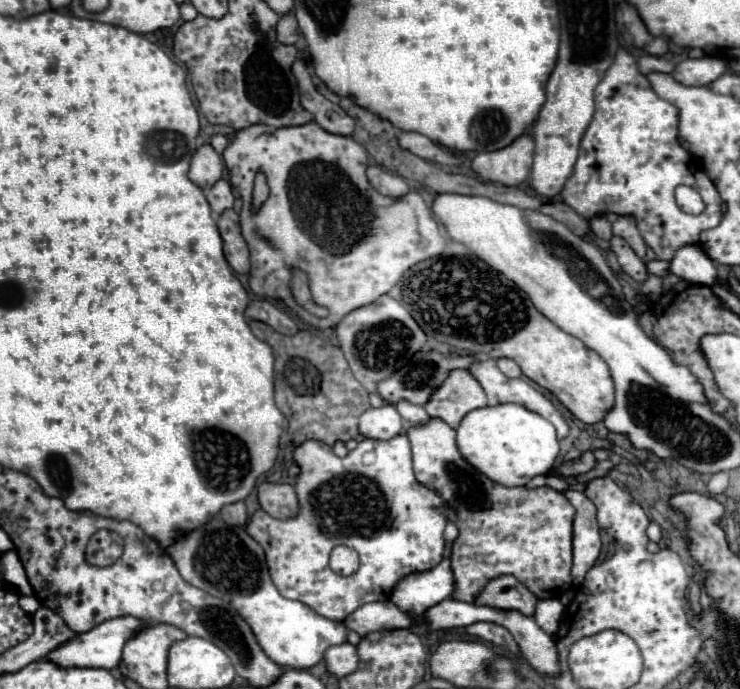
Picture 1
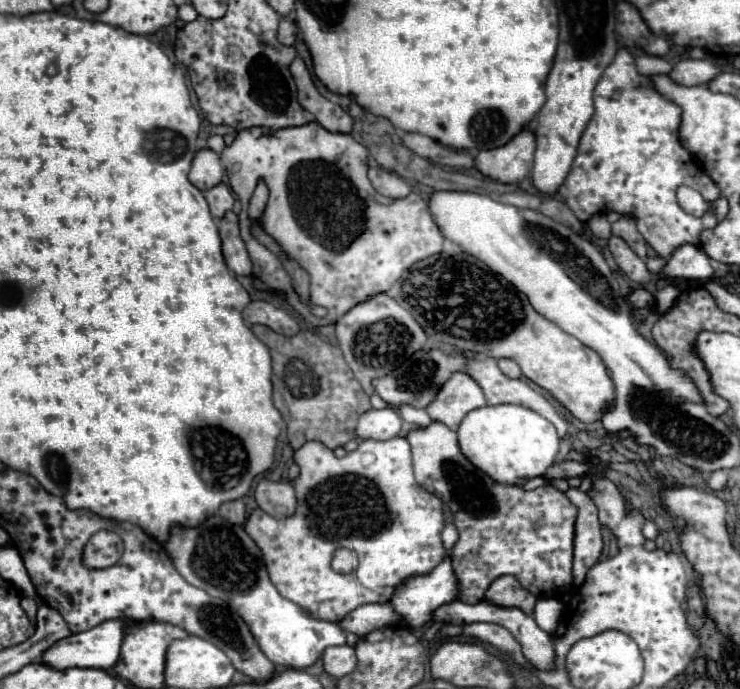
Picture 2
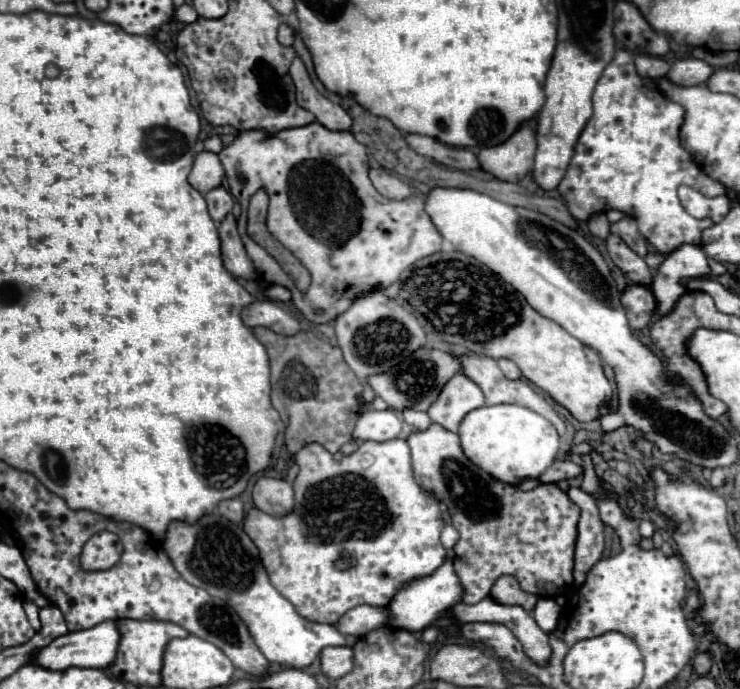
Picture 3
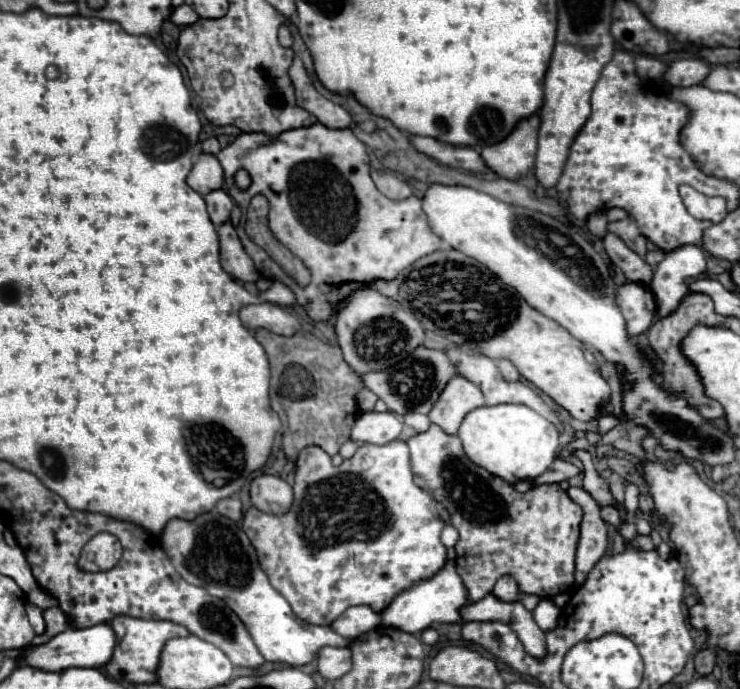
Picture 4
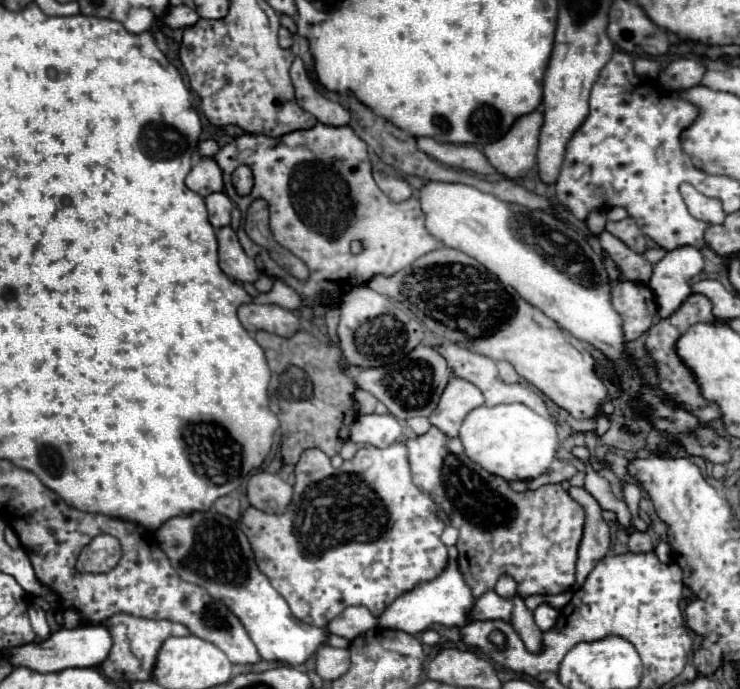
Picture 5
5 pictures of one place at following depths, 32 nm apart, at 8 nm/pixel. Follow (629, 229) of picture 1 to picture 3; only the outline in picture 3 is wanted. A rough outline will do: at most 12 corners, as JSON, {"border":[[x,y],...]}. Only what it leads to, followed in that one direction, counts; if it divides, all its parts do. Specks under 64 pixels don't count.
{"border":[[632,216],[610,226],[640,258],[648,254],[648,242]]}

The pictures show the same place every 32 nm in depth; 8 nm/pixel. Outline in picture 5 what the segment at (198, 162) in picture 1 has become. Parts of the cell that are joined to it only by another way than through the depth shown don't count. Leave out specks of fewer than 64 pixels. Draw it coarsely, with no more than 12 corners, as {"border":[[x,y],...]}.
{"border":[[200,156],[186,186],[200,196],[222,190],[216,160]]}

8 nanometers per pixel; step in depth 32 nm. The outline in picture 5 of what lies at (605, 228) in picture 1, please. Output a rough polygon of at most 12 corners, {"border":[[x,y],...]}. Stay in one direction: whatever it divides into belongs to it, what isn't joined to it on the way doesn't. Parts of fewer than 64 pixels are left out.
{"border":[[602,210],[590,212],[586,218],[594,236],[604,232],[606,214]]}

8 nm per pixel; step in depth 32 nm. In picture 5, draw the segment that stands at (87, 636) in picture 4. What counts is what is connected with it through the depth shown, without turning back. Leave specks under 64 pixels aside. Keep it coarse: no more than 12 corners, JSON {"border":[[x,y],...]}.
{"border":[[102,624],[62,628],[10,648],[36,672],[96,668],[112,648]]}

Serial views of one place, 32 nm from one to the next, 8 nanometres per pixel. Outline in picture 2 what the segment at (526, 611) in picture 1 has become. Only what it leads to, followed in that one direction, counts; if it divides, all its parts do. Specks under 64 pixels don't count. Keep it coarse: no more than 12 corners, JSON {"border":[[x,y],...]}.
{"border":[[514,576],[496,578],[484,602],[534,612],[536,596]]}

